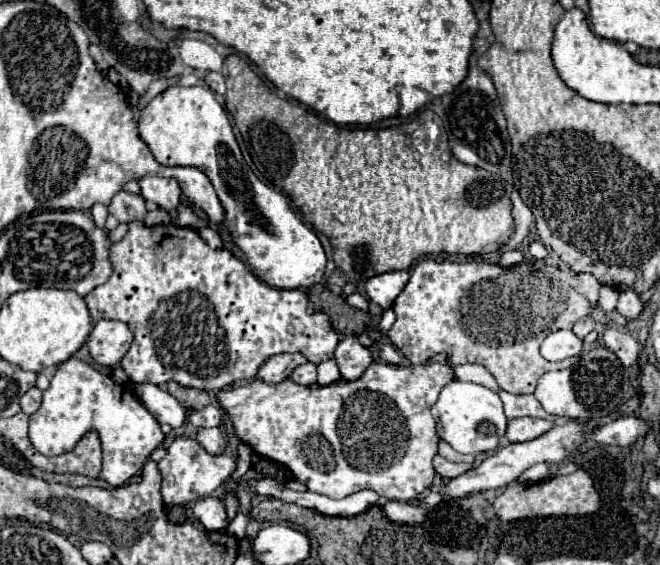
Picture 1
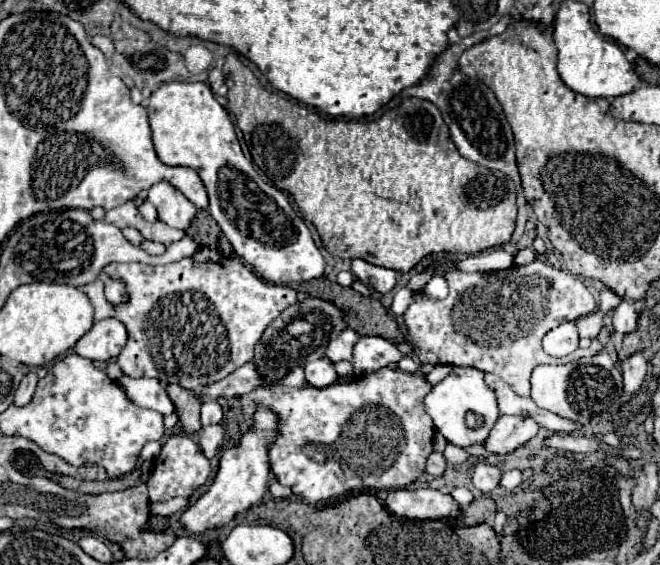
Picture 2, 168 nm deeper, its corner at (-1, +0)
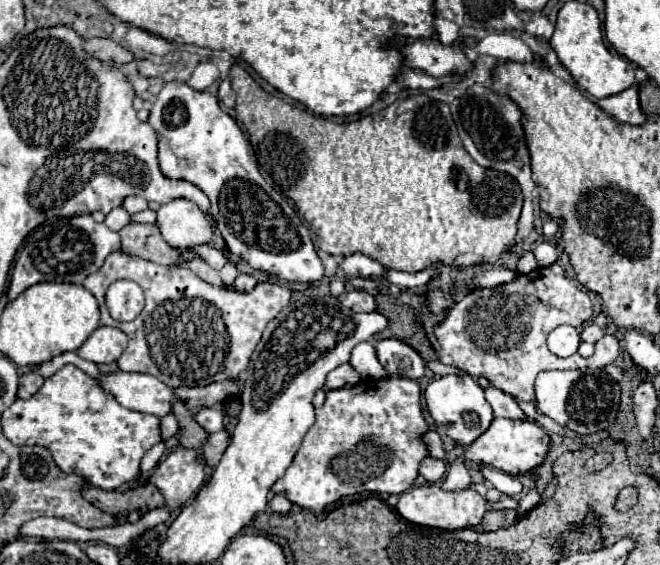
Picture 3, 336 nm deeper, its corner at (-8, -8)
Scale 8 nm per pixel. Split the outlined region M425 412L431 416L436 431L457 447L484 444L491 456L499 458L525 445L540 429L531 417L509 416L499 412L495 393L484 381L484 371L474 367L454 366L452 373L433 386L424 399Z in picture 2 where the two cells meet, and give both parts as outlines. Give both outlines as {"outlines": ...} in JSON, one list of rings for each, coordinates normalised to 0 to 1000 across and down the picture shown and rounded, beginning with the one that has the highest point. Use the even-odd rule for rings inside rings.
{"outlines":[[[[688,648],[685,660],[656,683],[642,706],[644,729],[653,736],[661,763],[692,791],[733,786],[758,738],[750,696],[733,674],[733,657],[718,650]]],[[[758,733],[741,773],[733,781],[733,791],[744,807],[756,811],[795,788],[815,768],[817,759],[817,750],[805,738]]]]}

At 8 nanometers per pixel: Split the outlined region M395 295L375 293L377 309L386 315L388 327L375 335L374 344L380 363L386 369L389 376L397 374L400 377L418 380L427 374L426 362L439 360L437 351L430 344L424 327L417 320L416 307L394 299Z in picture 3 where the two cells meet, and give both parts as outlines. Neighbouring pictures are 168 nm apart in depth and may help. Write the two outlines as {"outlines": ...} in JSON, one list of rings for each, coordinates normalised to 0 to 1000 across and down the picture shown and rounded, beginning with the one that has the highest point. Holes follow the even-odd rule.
{"outlines":[[[[568,519],[571,547],[585,558],[588,579],[568,593],[567,604],[577,600],[603,600],[615,604],[633,621],[644,641],[665,637],[662,621],[652,609],[642,579],[632,566],[630,543],[597,529],[598,522]]],[[[588,598],[567,604],[567,609],[573,635],[589,665],[602,662],[633,673],[647,662],[644,637],[615,604]]]]}

